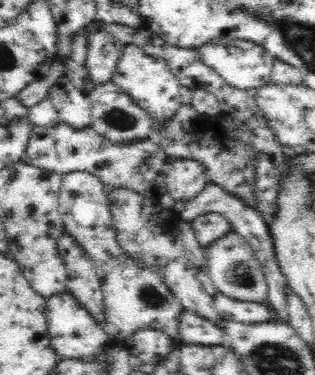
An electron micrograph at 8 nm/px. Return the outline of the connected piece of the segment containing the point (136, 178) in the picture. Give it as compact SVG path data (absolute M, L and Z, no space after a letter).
M59 123L53 127L34 126L31 129L23 162L59 175L77 170L86 171L112 189L127 188L146 198L157 198L167 193L163 174L163 164L167 159L166 153L154 138L116 143L99 135L90 125L79 129Z

